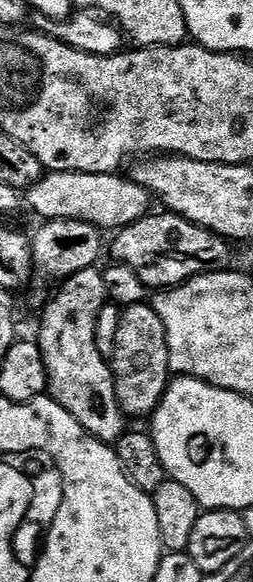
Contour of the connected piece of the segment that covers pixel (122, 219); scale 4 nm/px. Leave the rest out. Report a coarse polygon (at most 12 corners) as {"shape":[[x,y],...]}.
{"shape":[[44,173],[25,202],[40,219],[118,232],[153,196],[122,173]]}

